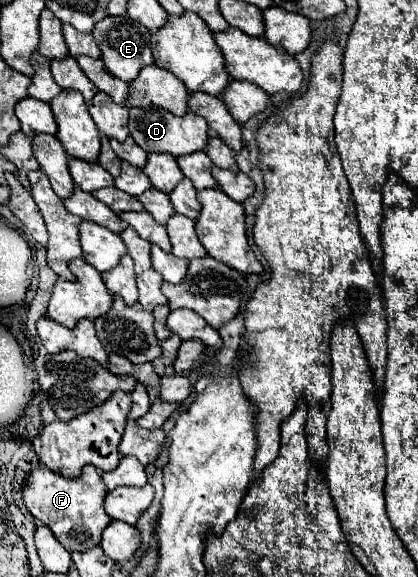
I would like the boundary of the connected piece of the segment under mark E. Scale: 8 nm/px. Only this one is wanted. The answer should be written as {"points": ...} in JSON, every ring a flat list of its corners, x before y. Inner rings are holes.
{"points":[[106,16,94,26,92,36,102,50,102,60,106,64,106,70,124,82,130,82,132,78,136,78,144,66,154,64,152,50,150,50,150,38,152,38,150,30,130,20,128,16]]}

